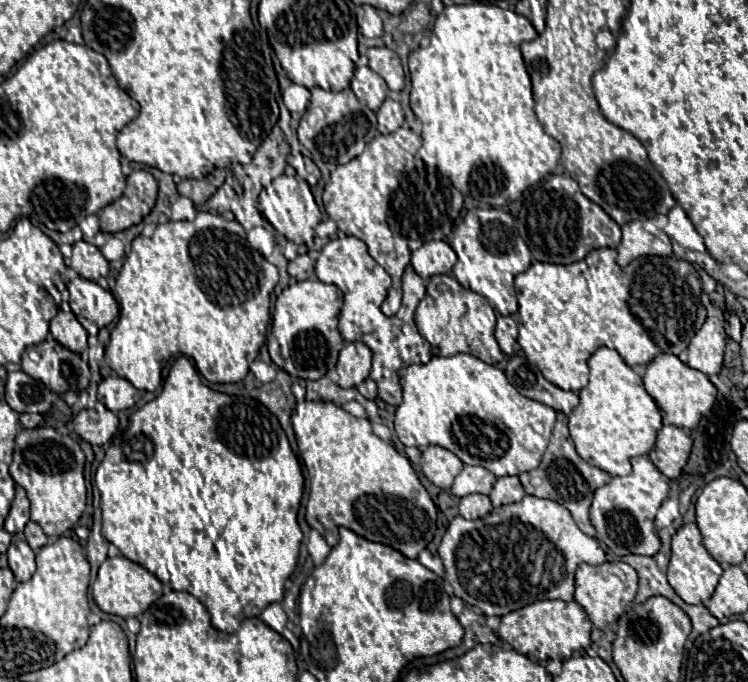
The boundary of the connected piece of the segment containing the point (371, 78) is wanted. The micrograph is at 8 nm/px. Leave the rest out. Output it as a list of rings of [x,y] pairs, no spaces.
[[[360,66],[354,72],[354,80],[351,81],[351,90],[354,90],[356,98],[366,104],[370,110],[378,110],[384,98],[388,96],[386,82],[368,66]]]

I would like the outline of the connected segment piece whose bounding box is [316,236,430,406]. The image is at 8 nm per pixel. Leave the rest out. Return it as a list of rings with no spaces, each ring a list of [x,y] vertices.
[[[354,236],[330,240],[316,260],[316,276],[324,284],[334,284],[344,294],[344,306],[340,312],[340,334],[346,342],[362,342],[372,350],[370,378],[378,384],[378,396],[384,404],[398,406],[402,402],[400,370],[412,364],[426,364],[430,358],[430,344],[420,336],[414,324],[414,310],[426,294],[426,280],[420,278],[412,266],[406,266],[402,276],[402,308],[396,316],[384,316],[380,304],[390,288],[392,280],[388,272],[368,254],[366,244]]]

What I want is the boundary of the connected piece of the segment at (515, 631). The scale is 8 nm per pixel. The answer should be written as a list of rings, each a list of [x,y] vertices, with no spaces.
[[[542,600],[502,616],[496,634],[518,654],[542,662],[542,660],[568,660],[576,652],[586,652],[592,644],[590,630],[592,624],[586,612],[582,612],[580,604],[562,600]]]

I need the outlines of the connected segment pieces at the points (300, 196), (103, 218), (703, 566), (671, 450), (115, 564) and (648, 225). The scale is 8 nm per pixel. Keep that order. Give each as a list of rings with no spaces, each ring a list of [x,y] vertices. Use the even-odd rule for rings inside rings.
[[[283,174],[273,180],[270,188],[264,188],[260,198],[258,198],[258,210],[262,212],[262,216],[282,234],[286,236],[290,242],[294,244],[308,244],[314,240],[314,230],[322,220],[322,212],[315,202],[311,189],[306,181],[297,175],[289,176]]]
[[[136,170],[128,176],[126,192],[98,212],[102,232],[116,234],[140,224],[154,208],[158,198],[158,182],[146,170]]]
[[[684,524],[672,536],[672,556],[670,556],[670,564],[668,564],[670,586],[676,590],[676,594],[686,604],[704,604],[714,594],[720,576],[722,576],[722,566],[704,548],[698,526],[696,524]]]
[[[666,424],[658,432],[656,446],[648,456],[664,476],[674,480],[682,474],[690,450],[692,450],[692,438],[682,428]]]
[[[116,556],[116,558],[106,558],[102,562],[98,578],[92,586],[92,596],[102,612],[120,618],[130,618],[130,616],[140,616],[154,600],[162,596],[162,582],[140,564],[130,562],[124,556]]]
[[[654,216],[650,220],[632,220],[622,226],[622,242],[618,246],[618,264],[624,268],[640,256],[674,256],[670,238],[660,232],[668,218]]]

